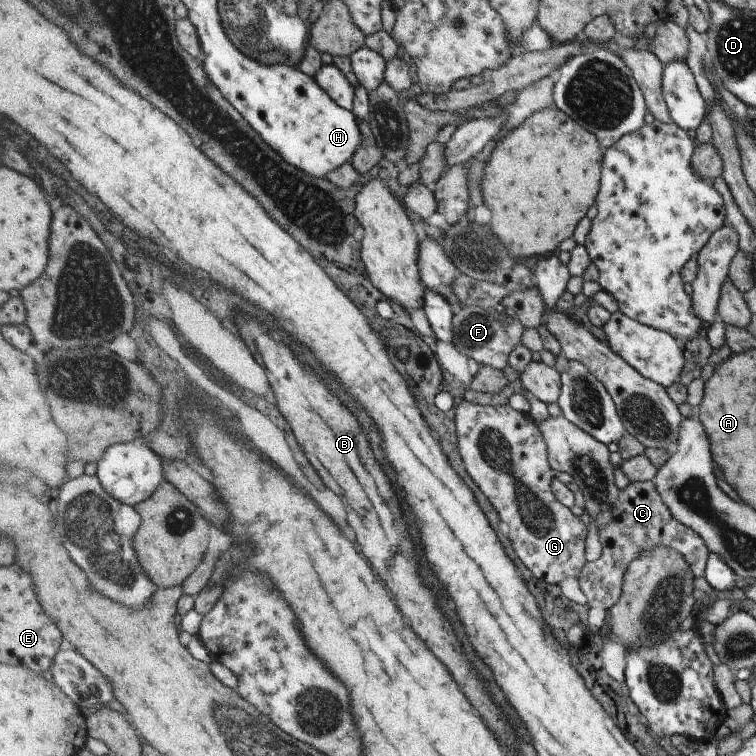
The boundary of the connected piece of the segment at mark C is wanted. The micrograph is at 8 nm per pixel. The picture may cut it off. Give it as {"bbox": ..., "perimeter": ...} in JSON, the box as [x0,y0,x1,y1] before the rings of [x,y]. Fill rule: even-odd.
{"bbox":[579,481,711,611],"perimeter":[[[653,481],[629,483],[625,490],[620,491],[614,515],[616,516],[614,522],[599,532],[601,557],[588,562],[579,578],[591,608],[599,607],[608,611],[612,609],[622,595],[622,584],[630,564],[646,551],[656,547],[680,552],[697,578],[706,573],[711,553],[706,540],[695,529],[679,522],[671,514],[670,508],[658,493]]]}

